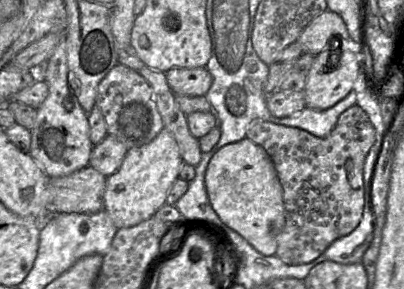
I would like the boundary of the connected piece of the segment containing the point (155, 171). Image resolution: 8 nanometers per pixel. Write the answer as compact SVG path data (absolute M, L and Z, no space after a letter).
M165 128L150 143L129 149L120 168L107 177L103 194L104 210L115 226L118 229L133 227L154 216L166 204L168 192L173 183L179 178L183 163L176 140Z

